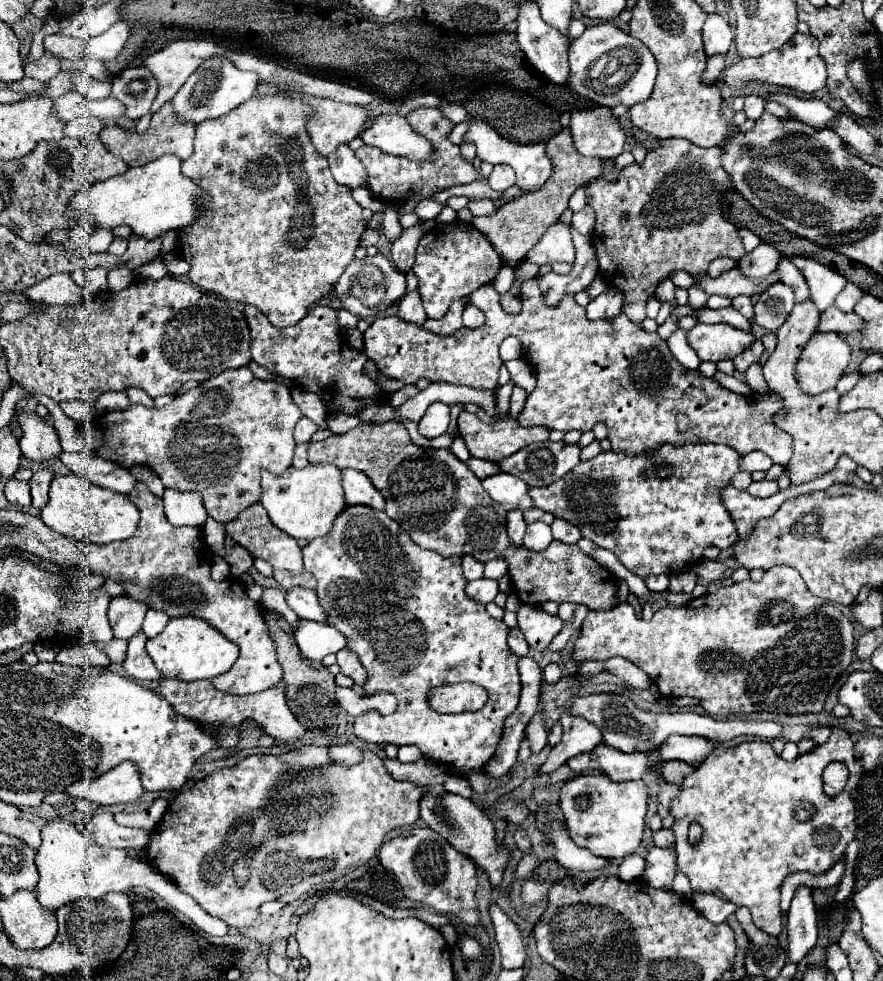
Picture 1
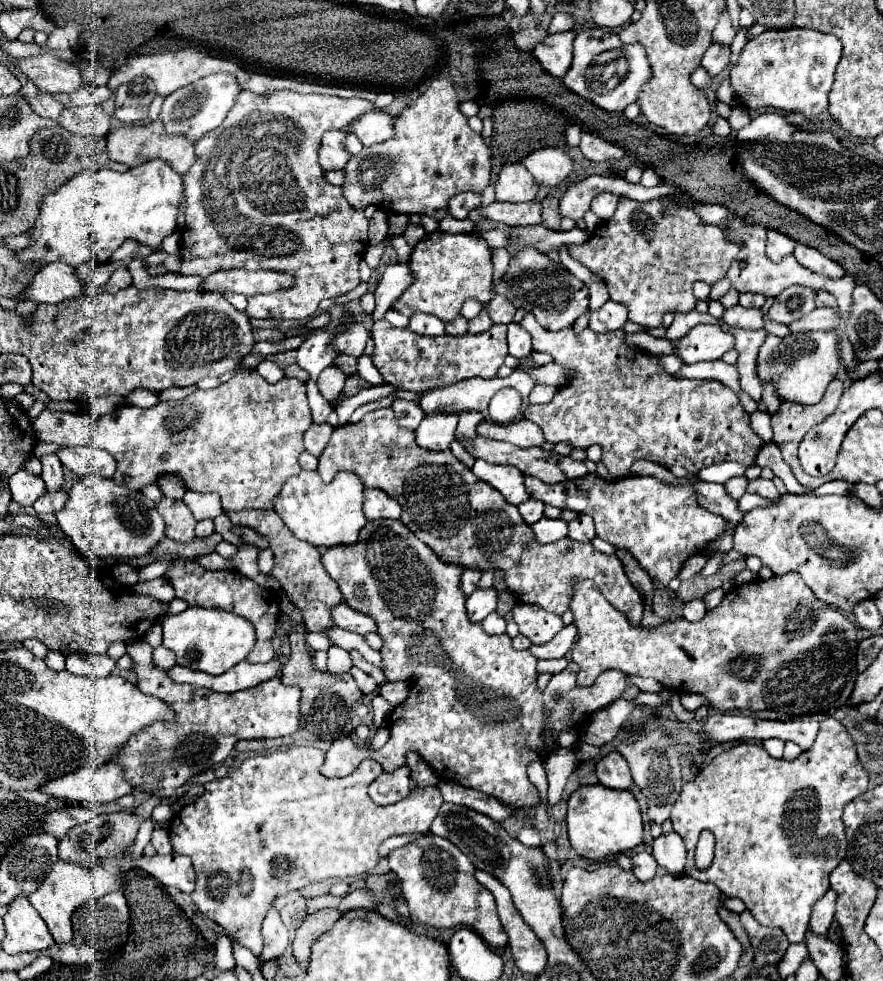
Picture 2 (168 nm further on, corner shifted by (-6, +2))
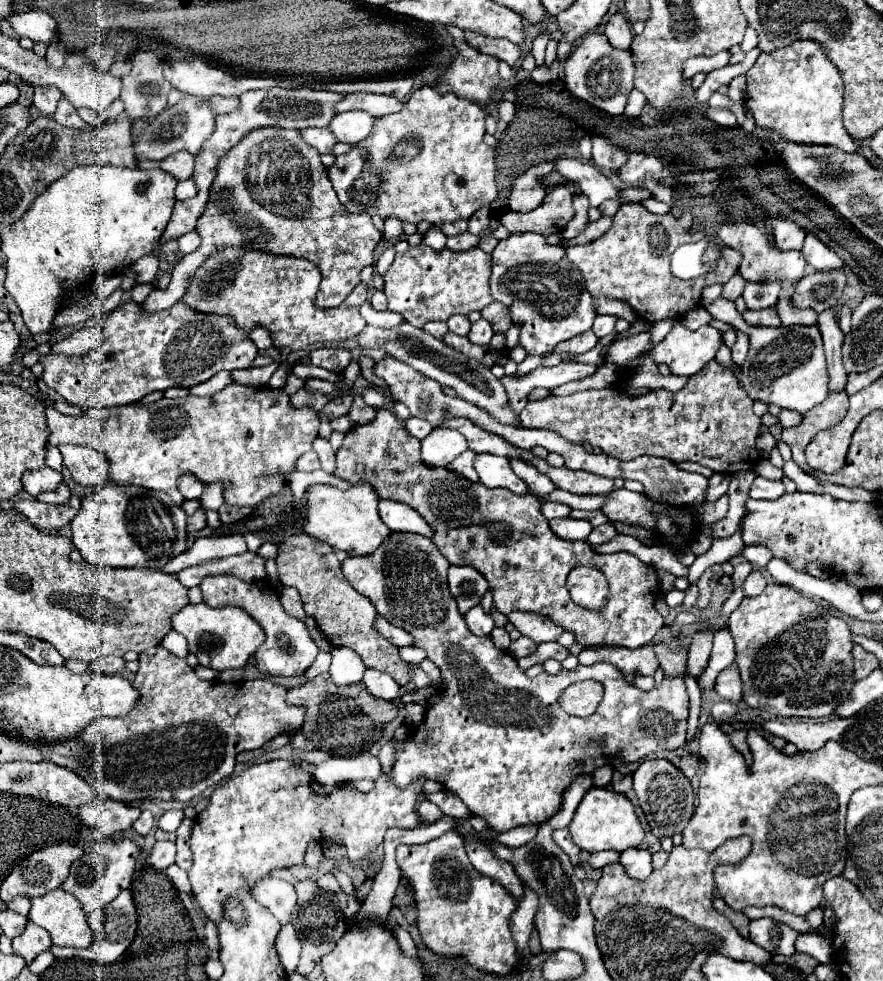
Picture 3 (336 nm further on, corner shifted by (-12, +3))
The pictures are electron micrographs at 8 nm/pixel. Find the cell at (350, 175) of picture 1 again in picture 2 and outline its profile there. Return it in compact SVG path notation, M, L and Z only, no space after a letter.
M327 131L321 139L319 165L323 169L343 169L349 161L349 153L343 149L345 131Z

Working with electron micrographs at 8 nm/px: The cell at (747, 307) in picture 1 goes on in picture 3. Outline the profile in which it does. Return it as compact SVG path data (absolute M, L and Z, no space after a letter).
M745 284L743 298L747 302L747 308L761 310L777 302L779 290L781 290L781 284Z

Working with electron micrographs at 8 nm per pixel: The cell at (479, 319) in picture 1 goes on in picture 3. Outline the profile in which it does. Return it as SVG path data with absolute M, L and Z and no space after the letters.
M477 320L473 326L471 326L471 330L469 330L469 334L467 334L467 338L473 342L473 344L487 344L489 340L491 340L491 336L493 336L493 328L491 328L491 324L487 322L487 320Z

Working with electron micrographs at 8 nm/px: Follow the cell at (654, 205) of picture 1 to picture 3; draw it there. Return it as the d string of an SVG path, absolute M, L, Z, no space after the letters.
M625 202L625 204L621 204L617 214L613 216L611 228L601 238L593 240L591 244L585 244L585 246L567 248L567 258L581 270L581 274L587 282L587 290L591 290L593 296L607 296L607 298L623 300L633 308L633 312L639 318L643 318L647 322L659 322L663 318L681 318L685 312L693 310L701 304L701 290L705 286L725 284L733 274L737 274L739 264L741 264L741 254L735 248L723 246L717 266L715 266L715 270L711 270L711 274L705 274L701 278L691 278L691 280L681 280L681 278L673 276L669 270L669 258L675 252L675 248L679 248L685 242L697 242L701 238L707 238L707 234L691 232L691 216L689 214L683 214L679 218L675 218L671 212L651 214L649 210L645 210L637 202Z

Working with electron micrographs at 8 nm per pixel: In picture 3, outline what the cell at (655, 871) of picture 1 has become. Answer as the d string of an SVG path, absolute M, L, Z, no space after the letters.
M631 848L631 850L625 850L621 854L621 860L619 860L627 874L631 878L637 878L637 880L645 880L651 872L653 872L653 866L651 866L651 852L649 850L643 850L643 848Z

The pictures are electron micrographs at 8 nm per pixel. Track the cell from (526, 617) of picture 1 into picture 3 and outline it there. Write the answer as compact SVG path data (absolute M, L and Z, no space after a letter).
M515 610L507 618L523 636L535 640L537 644L547 640L557 640L563 634L563 628L559 624L555 624L549 616L543 616L537 612Z

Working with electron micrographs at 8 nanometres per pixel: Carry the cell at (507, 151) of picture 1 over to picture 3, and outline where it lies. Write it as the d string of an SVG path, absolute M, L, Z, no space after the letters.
M559 158L553 162L553 170L559 172L567 182L575 184L591 202L591 206L603 204L607 198L617 198L619 188L609 182L595 166L581 162L579 158Z

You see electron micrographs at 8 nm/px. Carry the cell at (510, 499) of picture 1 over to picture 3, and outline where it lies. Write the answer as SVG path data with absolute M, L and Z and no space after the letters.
M479 454L475 460L479 482L487 488L507 488L515 494L527 494L527 484L511 470L509 458Z

